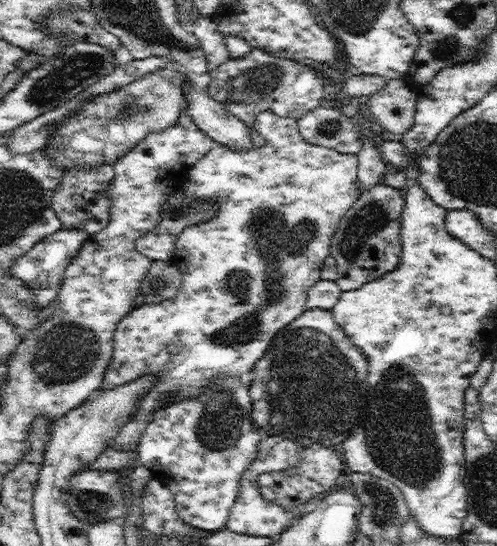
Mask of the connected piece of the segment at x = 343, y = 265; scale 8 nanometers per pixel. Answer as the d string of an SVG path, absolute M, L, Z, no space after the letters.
M380 182L370 190L362 188L356 202L340 218L340 226L330 242L330 256L336 260L338 278L334 282L342 292L358 290L366 282L382 278L398 268L402 258L402 208L404 198L400 190Z

